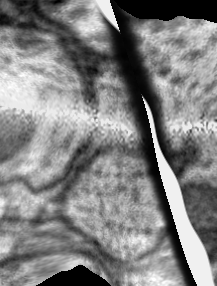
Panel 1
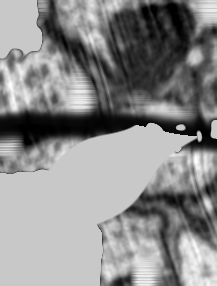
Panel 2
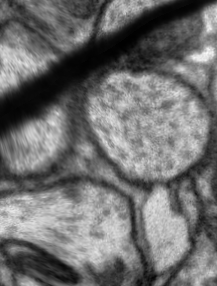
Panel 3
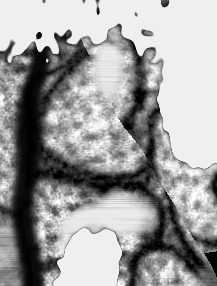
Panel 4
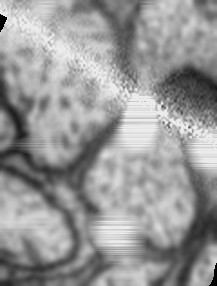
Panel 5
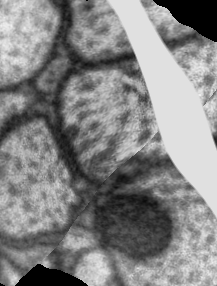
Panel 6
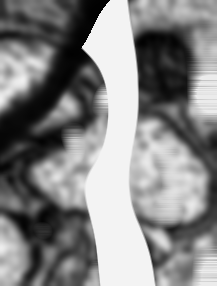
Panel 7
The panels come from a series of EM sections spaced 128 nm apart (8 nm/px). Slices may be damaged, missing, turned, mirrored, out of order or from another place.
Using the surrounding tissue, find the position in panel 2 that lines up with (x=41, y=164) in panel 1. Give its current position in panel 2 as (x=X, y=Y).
(x=162, y=230)

